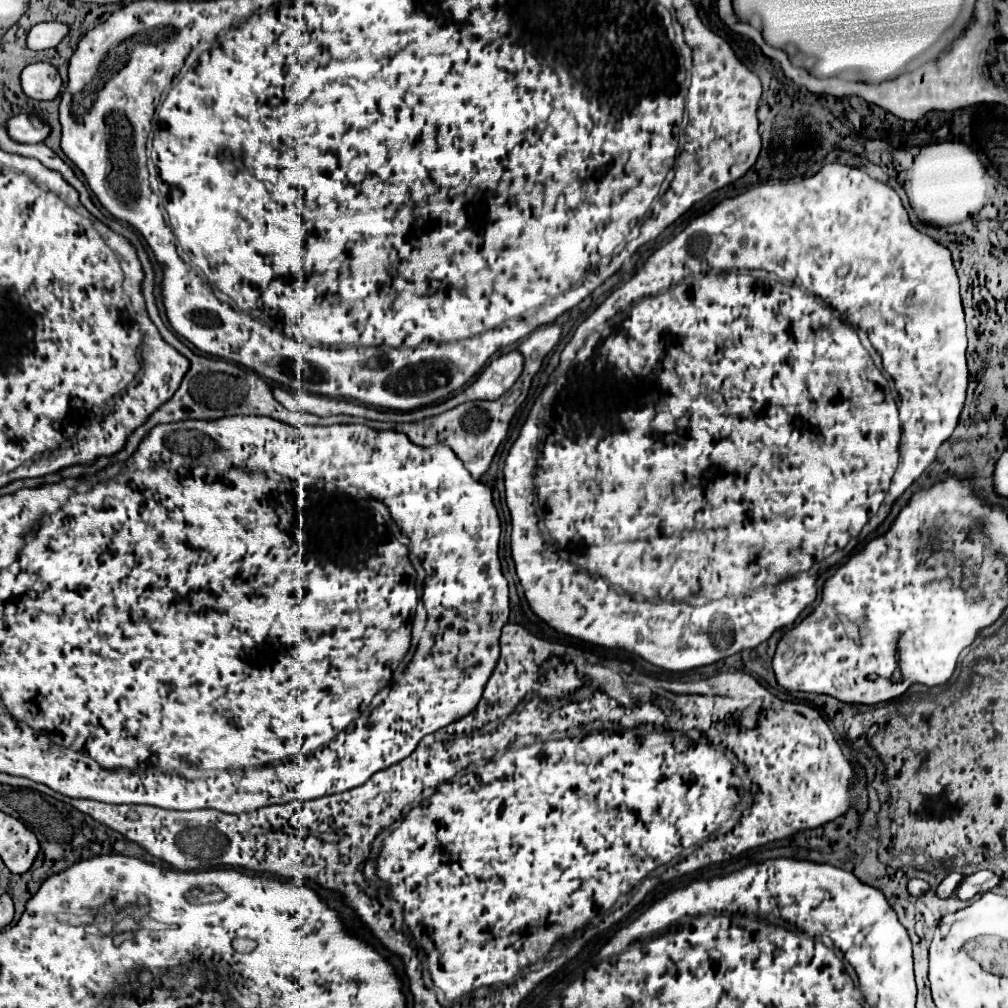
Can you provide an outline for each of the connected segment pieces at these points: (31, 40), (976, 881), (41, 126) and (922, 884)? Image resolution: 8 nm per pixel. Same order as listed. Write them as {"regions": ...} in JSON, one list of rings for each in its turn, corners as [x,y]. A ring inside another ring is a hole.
{"regions":[[[[60,21],[38,23],[28,33],[28,47],[34,51],[54,49],[68,33],[70,33],[70,27],[66,23],[60,23]]],[[[978,871],[978,873],[966,875],[964,883],[958,887],[958,899],[968,901],[980,893],[996,889],[1000,883],[1002,883],[1002,877],[992,871]]],[[[34,113],[28,115],[16,115],[8,123],[8,133],[18,143],[42,143],[50,135],[50,125],[42,123]]],[[[910,879],[910,881],[908,881],[908,891],[910,891],[914,897],[922,897],[924,893],[930,891],[930,885],[928,885],[926,881],[922,881],[922,879]]]]}

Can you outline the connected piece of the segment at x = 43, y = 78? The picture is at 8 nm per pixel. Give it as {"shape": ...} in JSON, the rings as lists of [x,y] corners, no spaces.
{"shape":[[[32,63],[22,71],[22,89],[36,101],[52,101],[62,89],[62,79],[54,65]]]}

